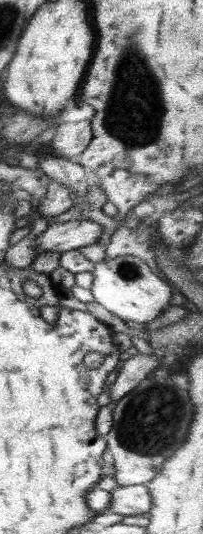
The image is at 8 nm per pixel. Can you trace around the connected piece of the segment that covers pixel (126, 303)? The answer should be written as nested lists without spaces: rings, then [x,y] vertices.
[[[135,256],[104,259],[95,264],[92,273],[93,283],[90,289],[94,300],[125,322],[132,320],[132,322],[150,323],[170,305],[170,299],[174,293],[161,274],[152,270],[147,262]]]

